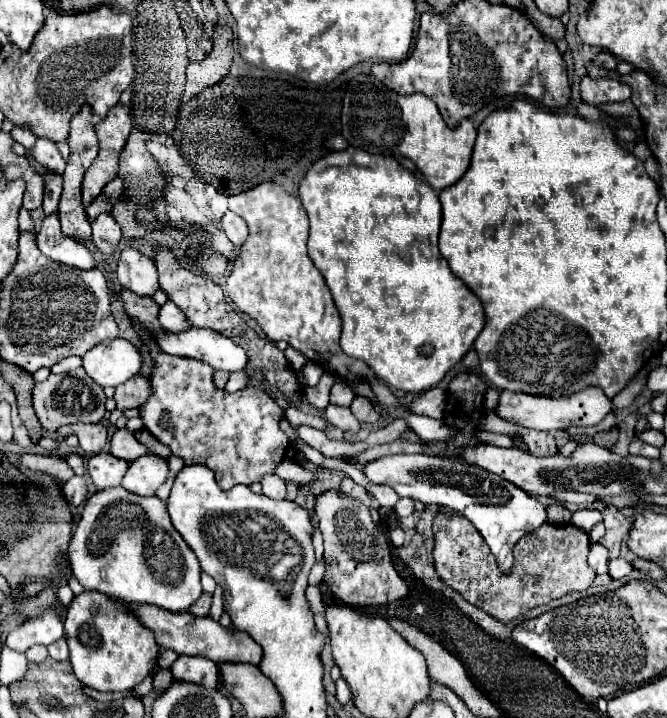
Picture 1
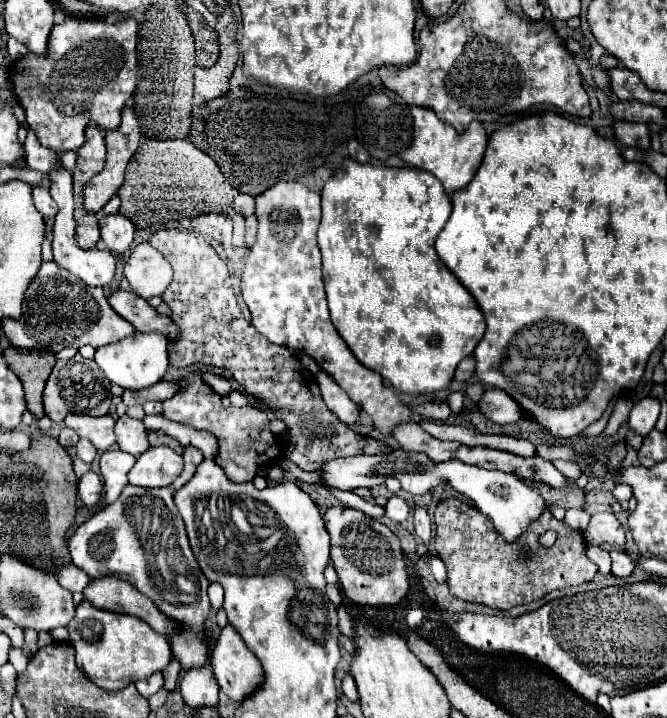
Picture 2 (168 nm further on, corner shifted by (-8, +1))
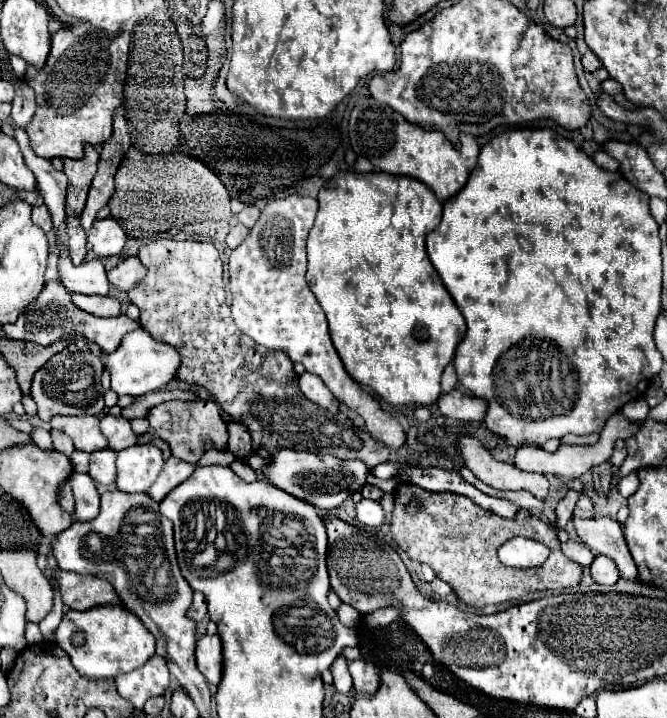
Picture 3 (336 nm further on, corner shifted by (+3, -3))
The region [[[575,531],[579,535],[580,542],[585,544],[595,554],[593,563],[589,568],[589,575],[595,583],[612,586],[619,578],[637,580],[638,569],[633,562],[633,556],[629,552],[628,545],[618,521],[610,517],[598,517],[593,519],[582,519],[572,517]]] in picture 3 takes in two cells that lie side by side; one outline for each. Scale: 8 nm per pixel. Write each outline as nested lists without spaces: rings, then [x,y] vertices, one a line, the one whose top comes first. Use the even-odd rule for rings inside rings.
[[[572,517],[580,542],[593,554],[611,558],[619,570],[620,578],[637,580],[638,569],[633,562],[628,545],[618,521],[610,517],[582,519]]]
[[[595,554],[593,563],[588,568],[591,579],[601,585],[612,586],[620,578],[615,562],[606,555]]]

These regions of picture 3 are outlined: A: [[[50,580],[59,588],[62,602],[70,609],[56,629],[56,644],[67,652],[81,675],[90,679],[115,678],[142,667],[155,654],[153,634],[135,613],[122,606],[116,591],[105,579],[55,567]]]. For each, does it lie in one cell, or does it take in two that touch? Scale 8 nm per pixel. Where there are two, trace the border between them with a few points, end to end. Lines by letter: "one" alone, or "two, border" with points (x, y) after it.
A: two, border (121, 606), (108, 603), (106, 605), (92, 606), (84, 610), (70, 610)

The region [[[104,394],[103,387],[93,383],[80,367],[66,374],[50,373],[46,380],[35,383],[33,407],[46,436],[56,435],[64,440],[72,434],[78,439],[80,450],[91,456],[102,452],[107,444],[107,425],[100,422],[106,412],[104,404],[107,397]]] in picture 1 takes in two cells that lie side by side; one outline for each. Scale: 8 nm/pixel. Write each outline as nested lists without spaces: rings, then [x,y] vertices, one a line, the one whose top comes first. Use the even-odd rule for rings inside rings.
[[[83,367],[69,370],[66,374],[48,375],[43,382],[37,382],[33,388],[33,407],[36,417],[43,426],[46,436],[55,436],[57,428],[65,424],[101,423],[106,402],[103,387],[89,379]]]
[[[104,423],[65,424],[57,428],[56,436],[64,440],[74,435],[80,443],[80,450],[88,455],[98,454],[107,444],[107,425]]]

